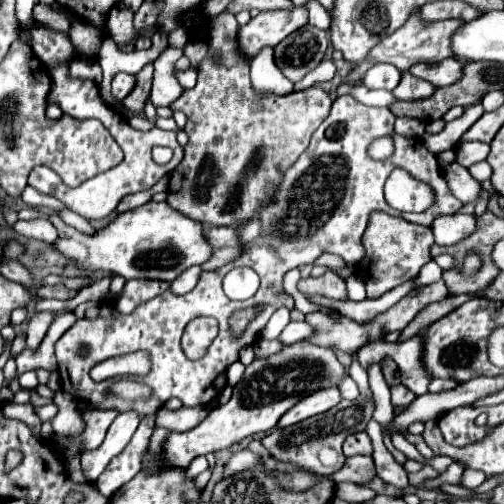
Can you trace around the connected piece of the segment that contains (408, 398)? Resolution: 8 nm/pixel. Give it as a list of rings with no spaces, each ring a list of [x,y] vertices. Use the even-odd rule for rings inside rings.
[[[403,384],[393,387],[390,392],[393,406],[406,406],[416,398],[416,395]]]

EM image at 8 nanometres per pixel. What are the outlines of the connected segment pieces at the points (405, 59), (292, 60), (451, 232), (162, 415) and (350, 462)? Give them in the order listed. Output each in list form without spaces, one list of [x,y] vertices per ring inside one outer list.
[[[417,11],[417,13],[413,13],[413,17],[409,17],[409,21],[403,27],[399,27],[389,37],[381,39],[369,51],[369,55],[365,59],[373,61],[373,63],[389,63],[389,65],[395,65],[399,71],[407,71],[415,63],[435,63],[445,57],[453,57],[453,53],[449,53],[449,33],[453,33],[453,29],[457,29],[457,25],[463,25],[463,21],[447,19],[447,21],[439,21],[439,23],[425,23],[419,19],[419,11]]]
[[[307,25],[275,45],[275,63],[287,79],[297,83],[323,61],[327,45],[327,33]]]
[[[453,213],[453,215],[437,215],[431,223],[435,243],[439,245],[453,245],[473,233],[473,215]]]
[[[181,407],[177,411],[161,409],[157,417],[157,427],[183,433],[183,431],[191,431],[193,427],[197,427],[207,415],[209,415],[207,407]]]
[[[353,455],[345,461],[345,465],[331,473],[327,479],[333,481],[335,485],[337,483],[343,483],[343,481],[351,481],[351,483],[367,483],[375,477],[375,465],[373,465],[373,457],[371,455]]]

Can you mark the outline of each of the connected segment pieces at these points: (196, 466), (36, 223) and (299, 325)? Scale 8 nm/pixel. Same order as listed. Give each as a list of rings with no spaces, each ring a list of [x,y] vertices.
[[[205,456],[195,458],[187,469],[186,479],[194,480],[199,474],[204,472],[209,467],[209,463]]]
[[[33,219],[33,221],[27,221],[27,225],[13,225],[11,229],[17,235],[23,235],[27,239],[39,239],[47,243],[57,239],[57,231],[49,219]]]
[[[291,321],[282,331],[279,339],[285,344],[292,344],[313,334],[313,328],[305,321]]]

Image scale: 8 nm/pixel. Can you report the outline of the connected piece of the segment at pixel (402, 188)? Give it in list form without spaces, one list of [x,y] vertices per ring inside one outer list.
[[[395,169],[385,181],[385,199],[397,211],[423,213],[435,203],[435,193],[425,181],[411,177],[405,169]]]

